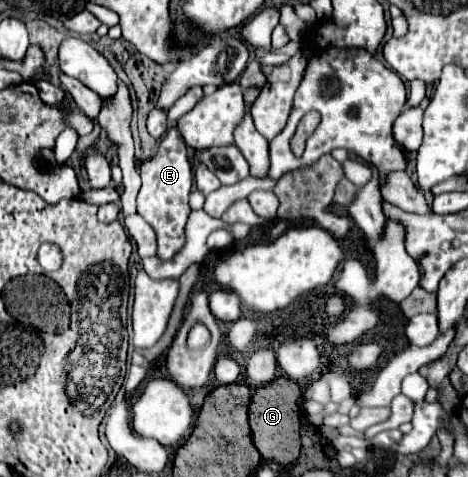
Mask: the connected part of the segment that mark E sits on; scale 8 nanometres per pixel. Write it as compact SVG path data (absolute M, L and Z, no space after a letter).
M177 126L165 132L157 154L151 160L145 160L139 170L141 170L143 184L137 196L137 212L147 222L151 222L151 226L157 232L157 242L159 242L157 256L161 260L171 260L185 244L185 224L191 214L189 192L193 186L193 172L191 172L191 162L187 156L187 146Z

